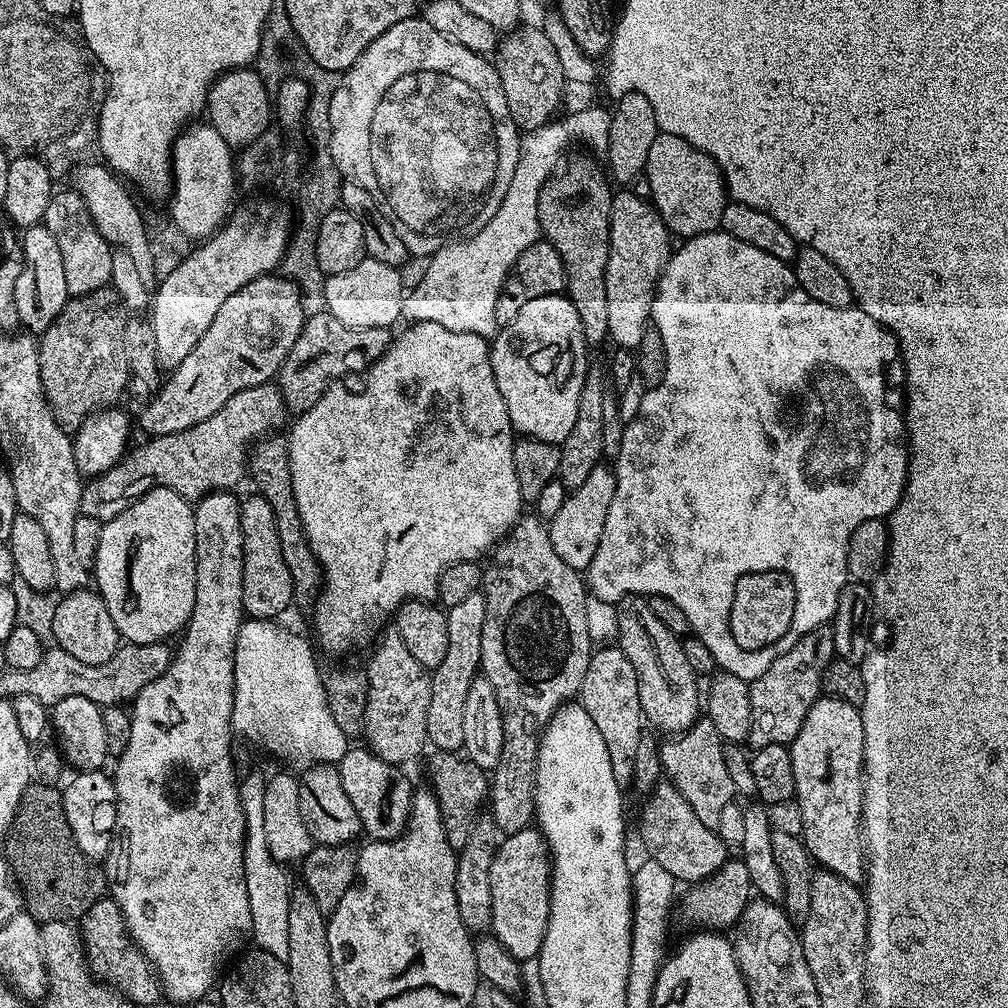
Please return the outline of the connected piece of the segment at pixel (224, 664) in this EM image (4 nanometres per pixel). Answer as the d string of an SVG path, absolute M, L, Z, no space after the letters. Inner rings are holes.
M225 490L222 492L209 492L207 496L200 497L194 504L194 534L196 535L196 597L194 598L194 610L188 619L187 628L183 629L182 635L179 637L180 649L175 649L170 666L158 678L154 678L154 682L150 682L150 686L146 686L141 692L136 695L135 700L131 701L130 711L132 714L132 725L130 726L130 743L127 744L126 750L115 761L116 772L114 771L114 783L116 786L116 834L112 837L112 850L106 857L106 888L110 893L111 899L118 902L118 906L124 915L124 921L128 927L128 933L132 935L132 941L144 951L145 958L152 963L152 967L156 970L156 975L160 977L161 989L176 1004L188 1004L188 1006L195 1005L196 1001L205 999L209 995L208 991L217 987L218 981L221 979L222 973L225 971L226 965L245 947L244 939L249 939L252 923L250 922L250 897L246 894L246 874L244 873L244 807L240 801L240 785L238 783L238 775L236 776L236 768L232 765L232 740L234 741L234 733L232 730L232 707L234 706L234 650L236 649L236 639L238 638L238 630L240 625L246 619L244 611L244 603L242 602L242 562L244 561L244 543L242 542L242 526L240 525L240 500L237 497L232 497L231 491Z

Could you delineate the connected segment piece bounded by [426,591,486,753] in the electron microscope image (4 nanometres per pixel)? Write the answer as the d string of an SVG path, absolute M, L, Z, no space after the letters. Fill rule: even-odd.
M483 591L469 594L458 606L447 609L450 647L442 666L431 673L430 710L426 713L428 744L441 752L459 753L464 747L466 694L480 672L482 654L482 622L486 622L486 602Z

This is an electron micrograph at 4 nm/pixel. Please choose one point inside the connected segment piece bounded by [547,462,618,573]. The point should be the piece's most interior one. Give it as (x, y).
(576, 530)

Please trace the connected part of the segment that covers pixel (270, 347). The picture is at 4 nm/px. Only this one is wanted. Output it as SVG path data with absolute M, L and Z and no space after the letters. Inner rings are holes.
M283 275L260 276L242 286L242 290L230 294L230 298L222 302L218 314L214 314L214 322L206 326L206 334L198 338L198 346L194 346L194 350L190 350L190 354L186 354L186 358L182 358L182 362L167 373L166 379L158 388L160 396L154 397L141 410L140 424L148 431L147 435L165 436L190 430L190 426L198 426L198 422L206 422L210 414L222 410L222 406L226 406L226 402L230 402L230 398L234 398L238 390L269 383L284 365L284 359L290 354L294 342L298 342L305 319L306 301L299 284Z

